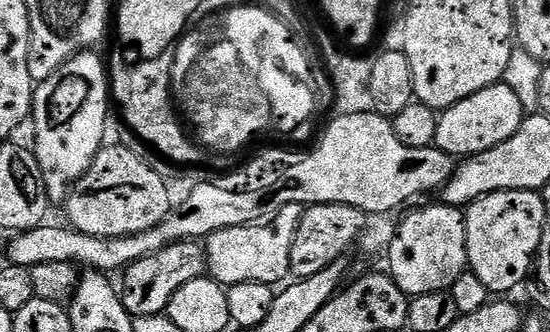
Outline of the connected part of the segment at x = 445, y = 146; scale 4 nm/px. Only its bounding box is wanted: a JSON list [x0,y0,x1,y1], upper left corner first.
[434,81,525,157]

